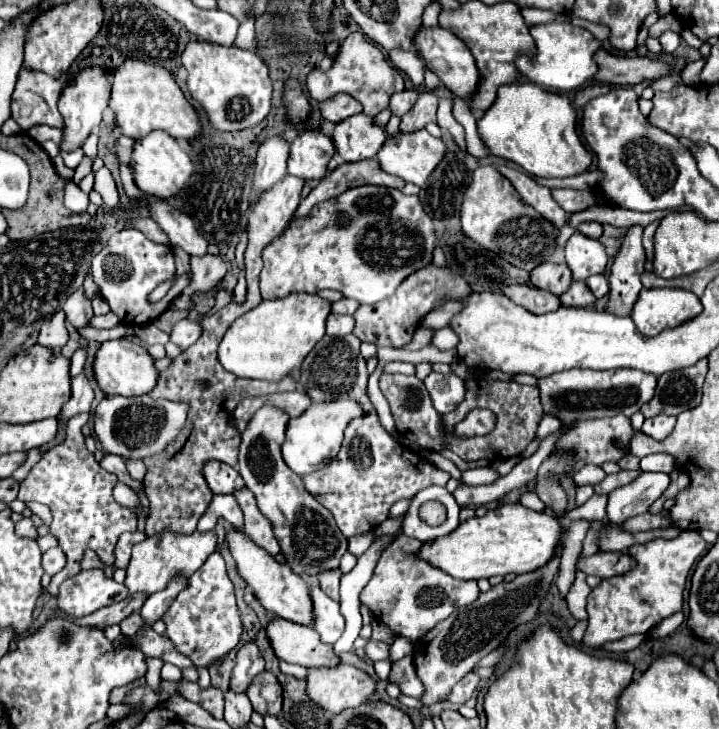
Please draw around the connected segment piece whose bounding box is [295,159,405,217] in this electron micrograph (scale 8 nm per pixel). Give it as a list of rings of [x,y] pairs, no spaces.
[[[365,159],[365,161],[357,161],[357,163],[343,163],[335,171],[327,173],[319,181],[319,185],[303,199],[303,203],[295,211],[295,217],[307,215],[315,203],[337,197],[343,191],[347,191],[349,187],[357,187],[357,185],[381,185],[381,187],[403,189],[405,181],[395,177],[395,175],[383,173],[379,169],[377,159]]]

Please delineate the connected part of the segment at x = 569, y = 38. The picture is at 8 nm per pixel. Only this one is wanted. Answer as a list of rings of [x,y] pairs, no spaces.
[[[545,23],[545,25],[531,25],[529,27],[531,37],[535,39],[537,53],[533,57],[517,57],[515,65],[517,69],[533,83],[555,89],[555,91],[571,91],[579,89],[583,83],[591,81],[597,65],[593,61],[593,53],[599,49],[599,41],[583,27],[575,27],[571,23]]]

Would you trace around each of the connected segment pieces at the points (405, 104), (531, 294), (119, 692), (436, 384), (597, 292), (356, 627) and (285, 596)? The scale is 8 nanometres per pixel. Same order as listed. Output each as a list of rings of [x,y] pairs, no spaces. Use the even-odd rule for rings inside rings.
[[[407,87],[405,91],[391,95],[391,103],[389,103],[391,113],[395,113],[399,117],[405,115],[413,107],[413,103],[417,101],[417,95],[419,95],[419,87]]]
[[[509,285],[503,291],[509,299],[513,299],[521,307],[527,307],[531,313],[543,313],[545,311],[543,307],[559,307],[559,299],[555,295],[549,295],[535,287]]]
[[[141,677],[141,679],[135,679],[133,683],[129,683],[129,685],[125,685],[125,687],[119,687],[119,689],[115,689],[113,693],[111,693],[111,703],[123,703],[123,699],[125,699],[125,695],[131,691],[131,689],[135,689],[137,685],[141,685],[141,683],[145,683],[145,677]]]
[[[431,373],[427,377],[427,391],[431,395],[435,409],[441,415],[445,415],[449,411],[455,411],[457,403],[461,403],[461,399],[465,399],[465,381],[453,373],[449,373],[449,375]]]
[[[603,273],[589,277],[589,279],[587,279],[587,285],[589,285],[589,289],[593,291],[593,295],[595,295],[597,299],[609,293],[609,281],[607,281],[607,277],[605,277]]]
[[[401,531],[393,533],[393,535],[381,535],[373,541],[373,545],[359,557],[357,565],[345,573],[341,577],[341,613],[347,621],[345,631],[341,635],[341,639],[333,645],[333,651],[337,657],[341,657],[343,653],[353,649],[353,641],[359,637],[361,631],[361,613],[359,613],[359,593],[363,591],[365,583],[369,583],[371,575],[373,575],[373,567],[377,565],[377,555],[381,555],[381,551],[393,543],[393,539],[397,539],[397,535],[401,535]]]
[[[227,527],[227,541],[231,547],[233,559],[237,561],[239,575],[255,591],[259,603],[277,617],[283,617],[287,621],[311,627],[311,623],[313,623],[313,599],[309,599],[307,579],[303,579],[301,575],[295,575],[287,565],[277,563],[267,551],[257,547],[245,533],[239,533],[239,531],[233,531]]]

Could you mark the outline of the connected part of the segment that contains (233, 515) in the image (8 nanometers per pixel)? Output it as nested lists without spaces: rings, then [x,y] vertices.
[[[215,495],[209,509],[205,511],[205,515],[199,519],[197,529],[199,531],[209,531],[215,527],[215,521],[219,517],[225,517],[225,521],[231,527],[241,527],[241,507],[237,507],[237,501],[233,499],[233,495]]]

